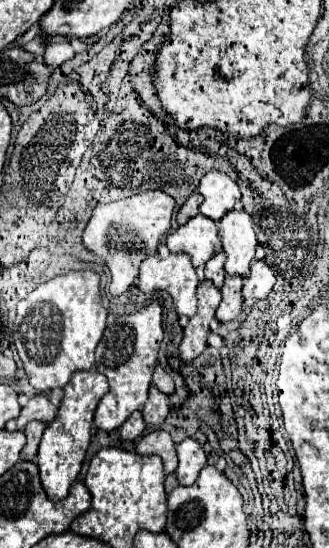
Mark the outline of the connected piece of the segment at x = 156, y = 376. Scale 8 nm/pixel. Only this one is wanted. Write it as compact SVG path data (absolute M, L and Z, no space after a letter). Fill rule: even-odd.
M157 366L155 372L153 372L153 384L155 384L161 392L165 392L165 394L173 394L173 390L175 390L173 378L171 378L161 366Z

